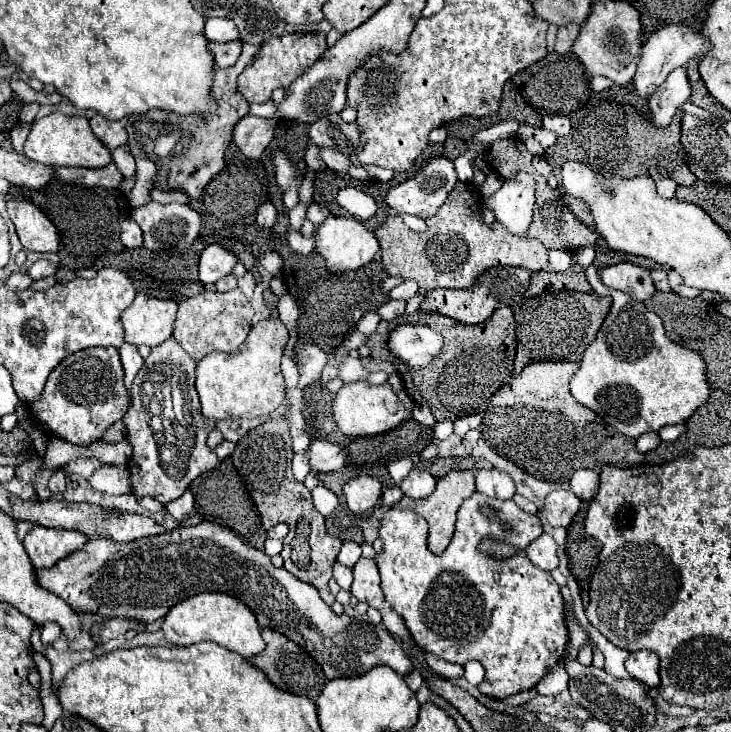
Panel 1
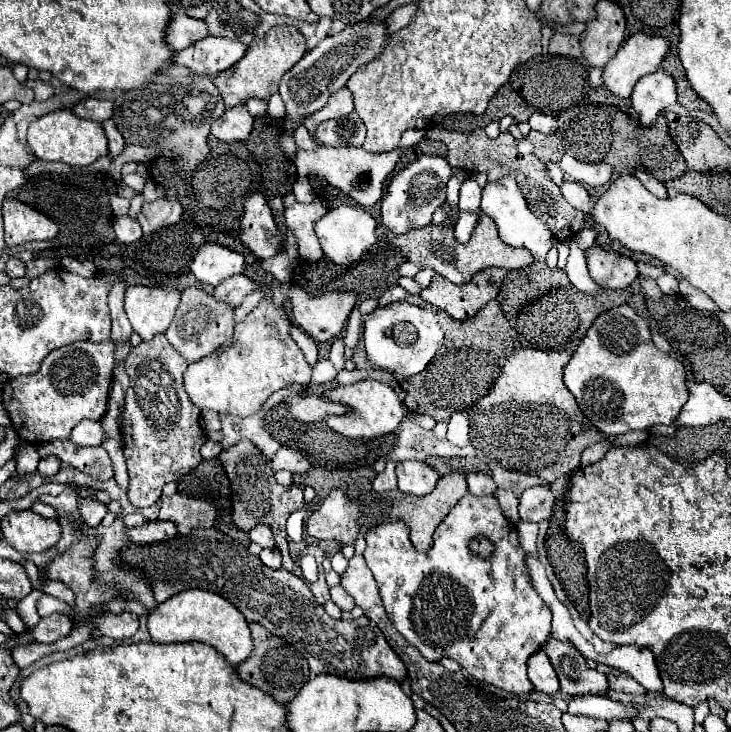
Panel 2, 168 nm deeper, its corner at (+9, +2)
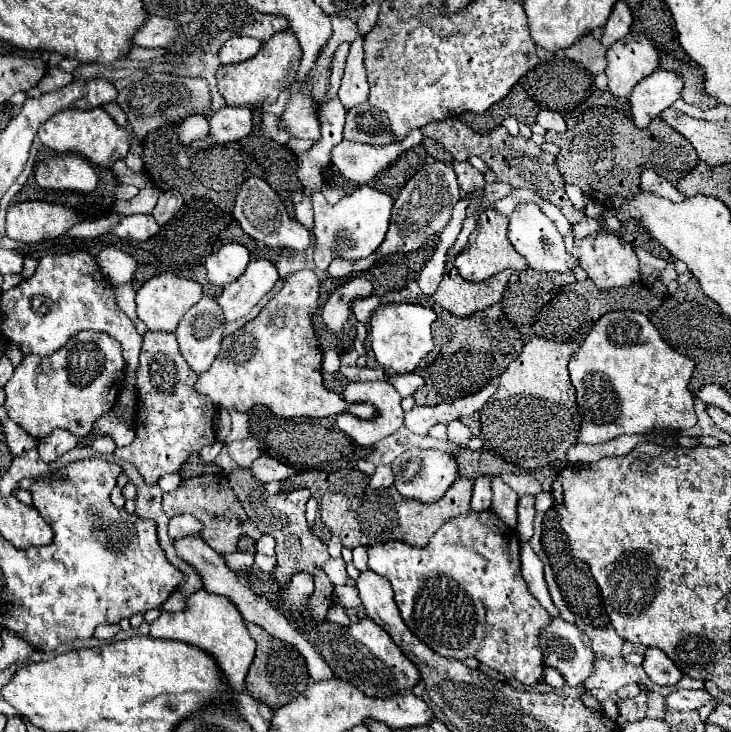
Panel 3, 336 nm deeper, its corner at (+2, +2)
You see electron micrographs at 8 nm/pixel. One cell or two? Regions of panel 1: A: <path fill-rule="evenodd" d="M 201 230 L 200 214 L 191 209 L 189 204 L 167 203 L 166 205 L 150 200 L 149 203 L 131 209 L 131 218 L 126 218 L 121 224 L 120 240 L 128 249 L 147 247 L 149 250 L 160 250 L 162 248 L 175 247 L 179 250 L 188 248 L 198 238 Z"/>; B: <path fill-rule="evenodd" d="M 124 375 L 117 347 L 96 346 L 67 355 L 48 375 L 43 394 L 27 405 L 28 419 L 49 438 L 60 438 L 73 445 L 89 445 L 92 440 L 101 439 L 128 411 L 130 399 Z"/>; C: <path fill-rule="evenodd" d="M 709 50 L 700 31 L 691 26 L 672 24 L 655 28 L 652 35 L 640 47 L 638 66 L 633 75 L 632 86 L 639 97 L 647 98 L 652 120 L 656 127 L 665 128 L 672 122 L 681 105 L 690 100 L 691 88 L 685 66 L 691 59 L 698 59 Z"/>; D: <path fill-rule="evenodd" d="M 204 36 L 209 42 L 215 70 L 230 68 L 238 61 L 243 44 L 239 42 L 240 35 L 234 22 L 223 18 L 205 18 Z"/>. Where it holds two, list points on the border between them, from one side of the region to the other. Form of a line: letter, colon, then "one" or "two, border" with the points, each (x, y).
A: two, border (131, 218), (142, 232), (143, 245)
B: one
C: two, border (684, 66), (674, 68), (648, 98)
D: two, border (238, 41), (223, 41), (209, 42)

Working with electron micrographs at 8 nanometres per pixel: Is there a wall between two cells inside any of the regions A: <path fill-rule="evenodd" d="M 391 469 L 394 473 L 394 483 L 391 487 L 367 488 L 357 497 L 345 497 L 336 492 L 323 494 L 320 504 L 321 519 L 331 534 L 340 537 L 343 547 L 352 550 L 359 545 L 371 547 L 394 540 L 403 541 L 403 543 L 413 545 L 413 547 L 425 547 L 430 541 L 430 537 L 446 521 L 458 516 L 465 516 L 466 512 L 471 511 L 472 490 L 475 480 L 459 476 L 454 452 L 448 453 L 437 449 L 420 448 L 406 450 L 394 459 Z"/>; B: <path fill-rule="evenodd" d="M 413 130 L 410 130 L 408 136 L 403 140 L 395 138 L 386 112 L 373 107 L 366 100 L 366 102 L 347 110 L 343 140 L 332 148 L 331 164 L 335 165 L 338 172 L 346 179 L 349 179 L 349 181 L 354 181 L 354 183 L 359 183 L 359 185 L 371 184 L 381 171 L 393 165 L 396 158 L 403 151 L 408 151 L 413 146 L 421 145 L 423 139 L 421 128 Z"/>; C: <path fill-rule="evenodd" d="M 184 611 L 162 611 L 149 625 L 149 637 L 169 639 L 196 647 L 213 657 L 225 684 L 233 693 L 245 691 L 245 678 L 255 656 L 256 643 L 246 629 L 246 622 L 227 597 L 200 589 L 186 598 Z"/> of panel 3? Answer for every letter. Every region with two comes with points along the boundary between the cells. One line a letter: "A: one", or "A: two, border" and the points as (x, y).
A: two, border (459, 476), (441, 497), (429, 503), (407, 498), (393, 485)
B: two, border (343, 140), (349, 139), (381, 145), (399, 141)
C: one

